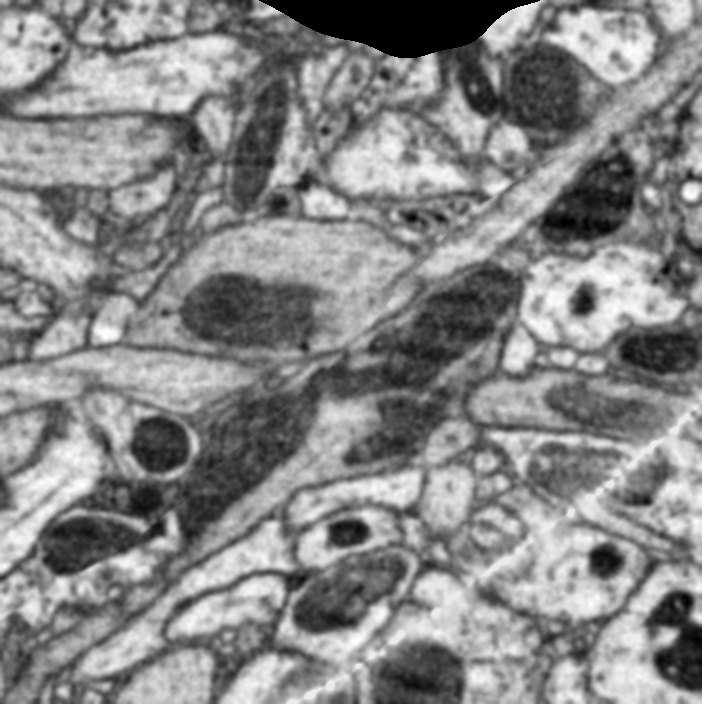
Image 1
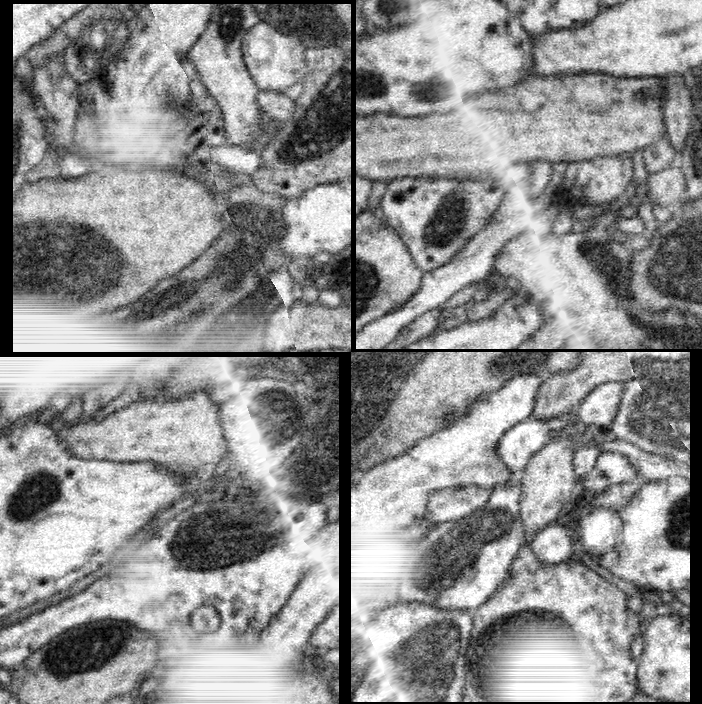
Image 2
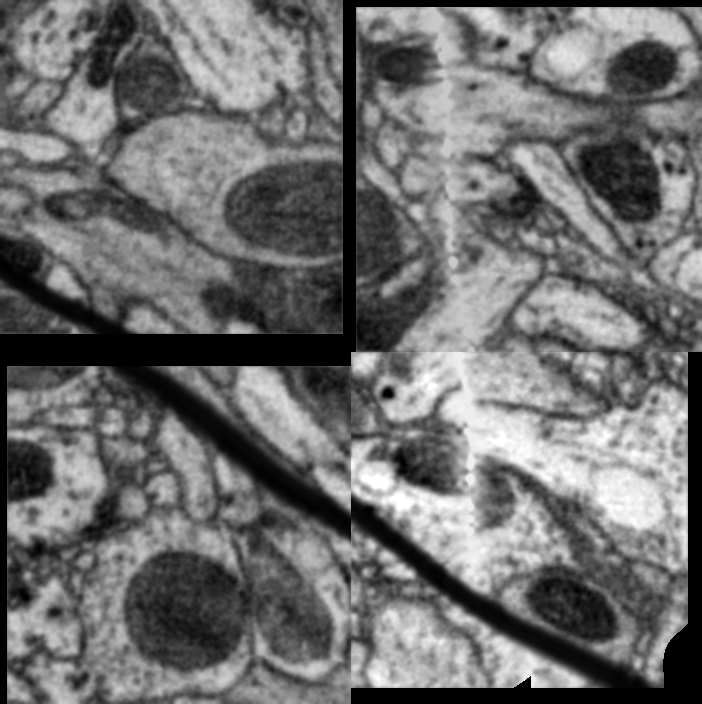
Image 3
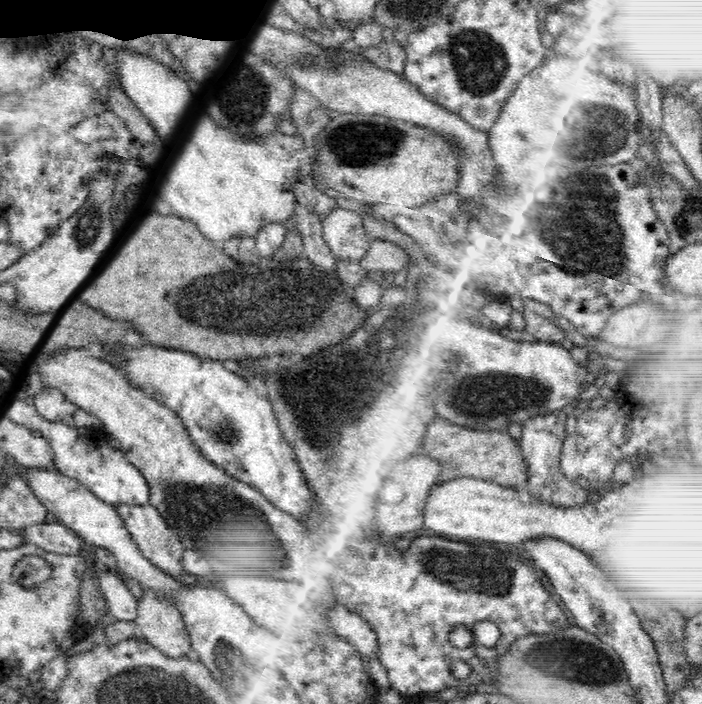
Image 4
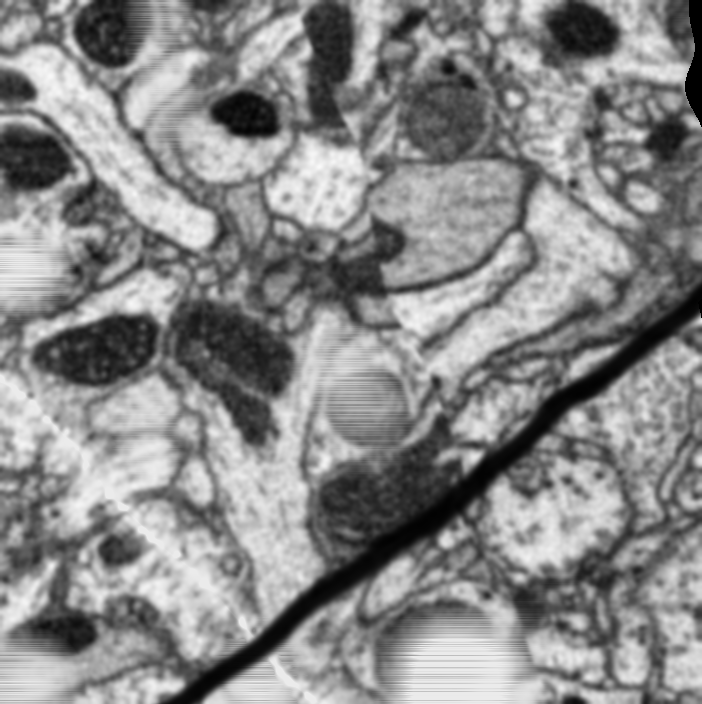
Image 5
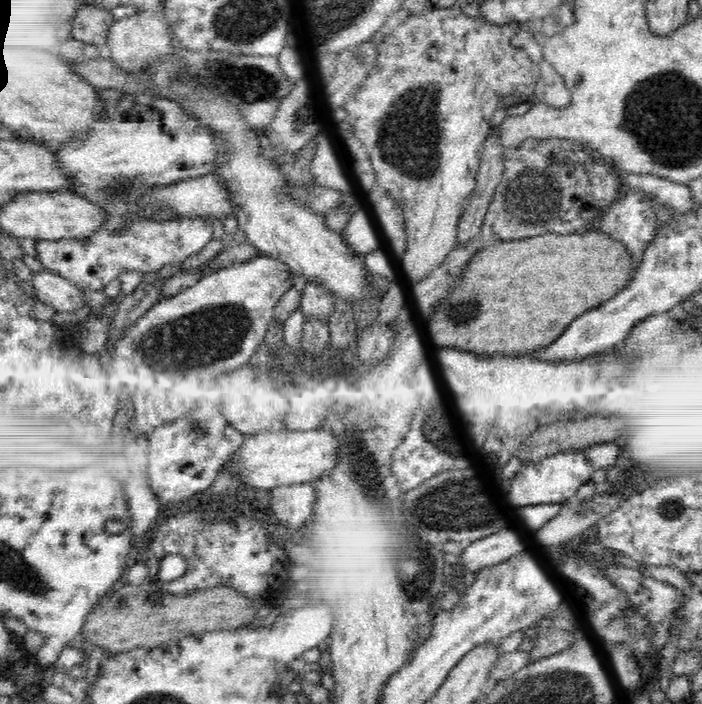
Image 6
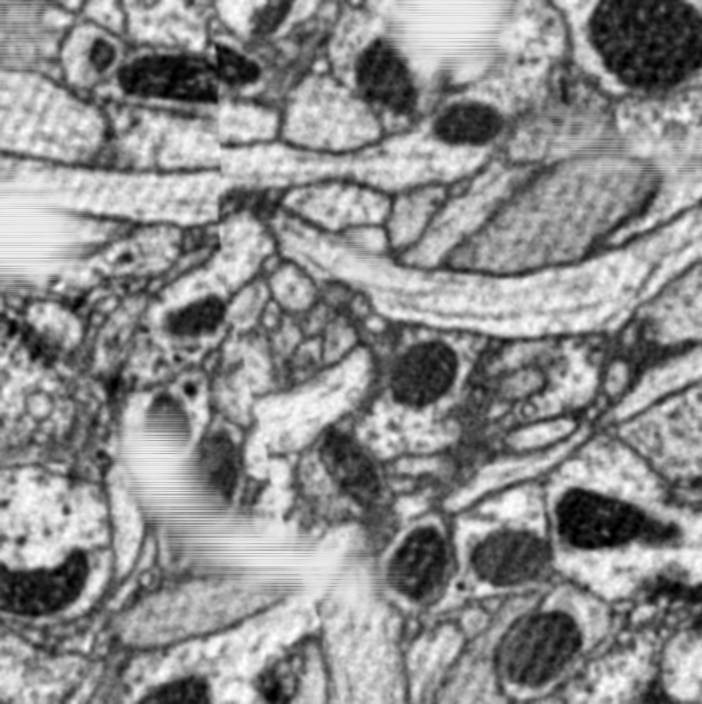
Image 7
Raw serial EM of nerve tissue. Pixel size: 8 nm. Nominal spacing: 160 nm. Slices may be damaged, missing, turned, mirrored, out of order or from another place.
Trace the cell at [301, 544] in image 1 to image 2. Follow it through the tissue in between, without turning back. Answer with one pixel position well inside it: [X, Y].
[448, 503]

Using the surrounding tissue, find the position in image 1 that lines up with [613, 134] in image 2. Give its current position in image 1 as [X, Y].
[154, 171]

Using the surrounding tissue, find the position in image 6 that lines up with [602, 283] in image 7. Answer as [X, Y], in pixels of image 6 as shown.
[590, 370]

